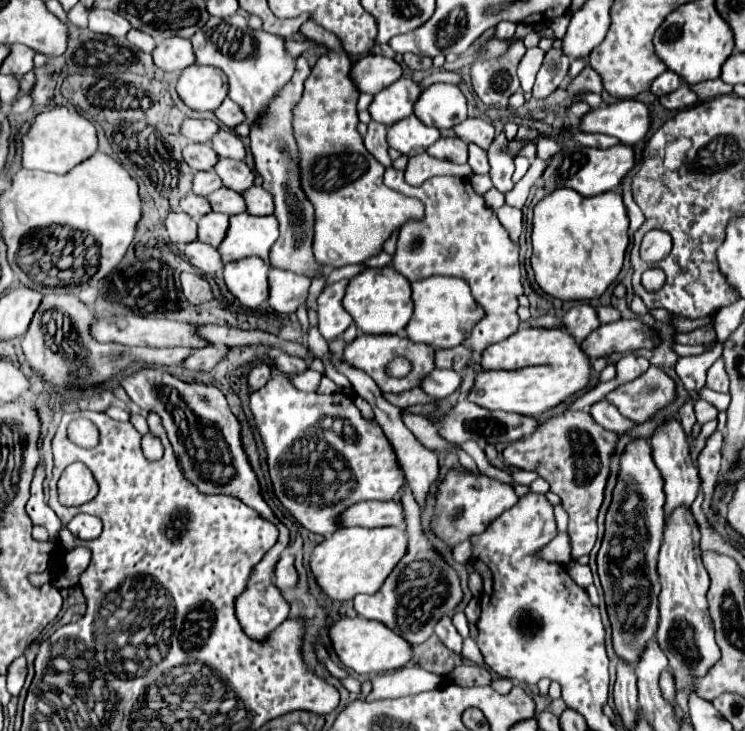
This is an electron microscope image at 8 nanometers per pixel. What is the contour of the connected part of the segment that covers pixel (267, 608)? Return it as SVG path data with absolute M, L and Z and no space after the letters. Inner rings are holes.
M276 517L276 525L280 525L280 537L278 537L278 543L264 555L262 563L258 563L258 567L254 569L254 577L250 577L250 583L248 583L248 589L244 591L242 597L238 597L238 605L236 605L236 615L238 615L238 621L244 629L244 633L252 639L264 639L266 633L274 631L290 613L290 603L282 597L280 589L272 583L274 579L274 567L280 559L280 553L290 545L290 529Z

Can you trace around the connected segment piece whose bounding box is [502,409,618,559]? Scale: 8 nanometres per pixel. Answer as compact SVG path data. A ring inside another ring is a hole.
M568 409L562 415L552 415L544 421L534 435L510 443L504 449L504 461L508 467L520 467L536 471L550 483L550 491L562 499L564 509L570 515L568 533L572 539L572 557L588 555L598 537L598 511L604 501L606 481L610 477L610 459L614 455L618 435L600 427L588 411Z

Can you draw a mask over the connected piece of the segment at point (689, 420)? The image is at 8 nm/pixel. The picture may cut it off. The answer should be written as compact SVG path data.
M688 401L682 409L680 409L680 423L682 423L682 429L686 431L688 439L692 437L692 427L696 423L696 417L694 417L694 409L692 409L692 403L694 401Z

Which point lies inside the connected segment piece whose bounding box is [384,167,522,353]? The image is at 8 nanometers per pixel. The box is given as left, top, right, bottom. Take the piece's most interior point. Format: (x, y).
(460, 235)

